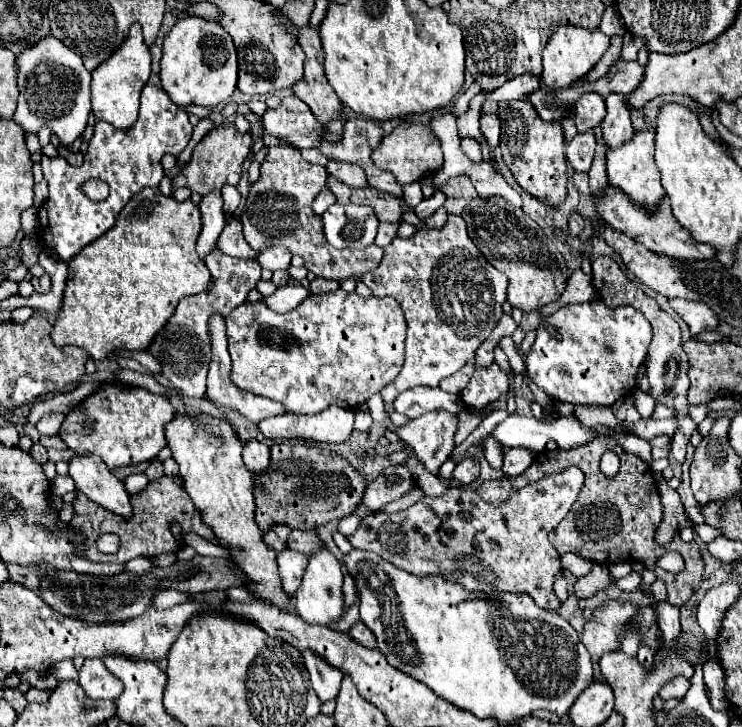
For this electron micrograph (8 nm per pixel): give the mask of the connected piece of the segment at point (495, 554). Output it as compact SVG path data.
M567 467L561 473L547 475L527 487L517 489L507 501L493 507L491 503L483 503L481 497L471 487L451 487L443 497L423 497L415 505L405 511L387 515L373 513L367 515L359 529L349 537L355 549L367 549L377 553L383 561L393 563L395 567L413 573L417 577L433 577L441 575L447 581L455 581L463 585L467 591L481 593L485 597L495 599L497 591L505 593L527 593L541 609L551 613L559 613L561 601L553 591L553 583L557 575L563 571L561 557L549 543L547 535L555 525L561 523L565 513L575 503L581 487L583 487L583 471L577 467Z

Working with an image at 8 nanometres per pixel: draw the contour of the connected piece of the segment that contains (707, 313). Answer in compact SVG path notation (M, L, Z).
M669 299L669 305L689 325L693 335L697 335L701 331L713 331L719 325L715 313L703 303L683 301L683 299Z

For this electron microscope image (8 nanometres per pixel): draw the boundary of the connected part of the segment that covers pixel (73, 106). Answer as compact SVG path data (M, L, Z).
M53 35L43 37L29 49L25 49L15 59L17 63L17 85L19 85L19 105L13 115L27 133L39 133L39 129L49 127L63 145L71 145L85 129L91 111L91 73L83 67L79 55L75 55L63 41Z

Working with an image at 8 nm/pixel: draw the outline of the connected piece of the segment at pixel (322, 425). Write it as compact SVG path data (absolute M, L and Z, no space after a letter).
M327 407L317 415L277 415L263 419L259 431L267 439L303 439L315 443L343 443L353 431L353 411Z

